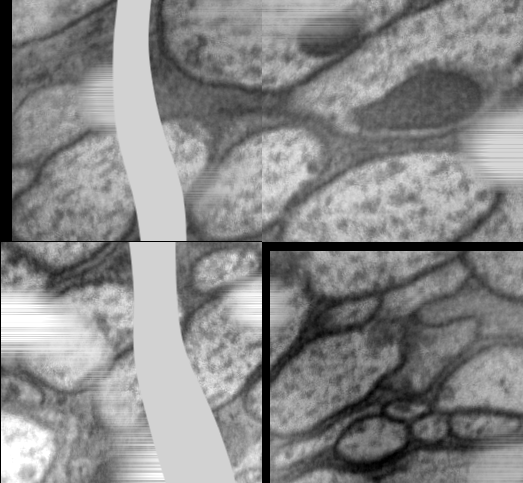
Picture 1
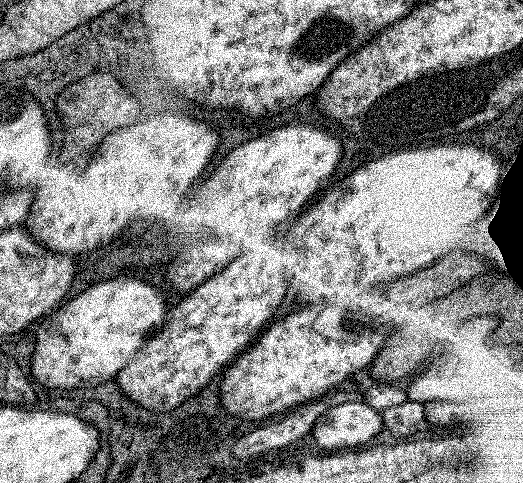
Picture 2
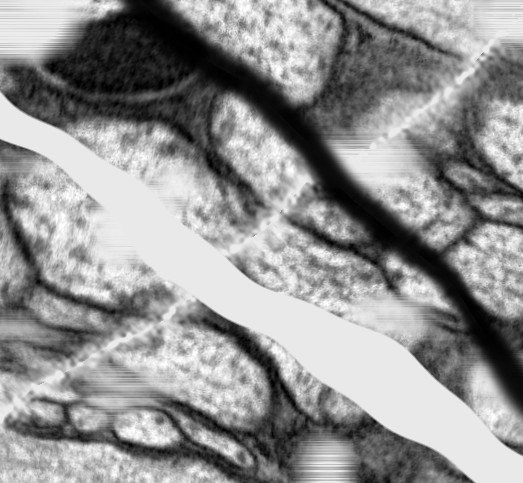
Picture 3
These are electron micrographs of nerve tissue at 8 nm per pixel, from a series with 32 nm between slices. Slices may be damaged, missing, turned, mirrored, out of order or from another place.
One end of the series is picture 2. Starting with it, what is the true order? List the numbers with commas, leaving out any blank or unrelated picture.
2, 3, 1

